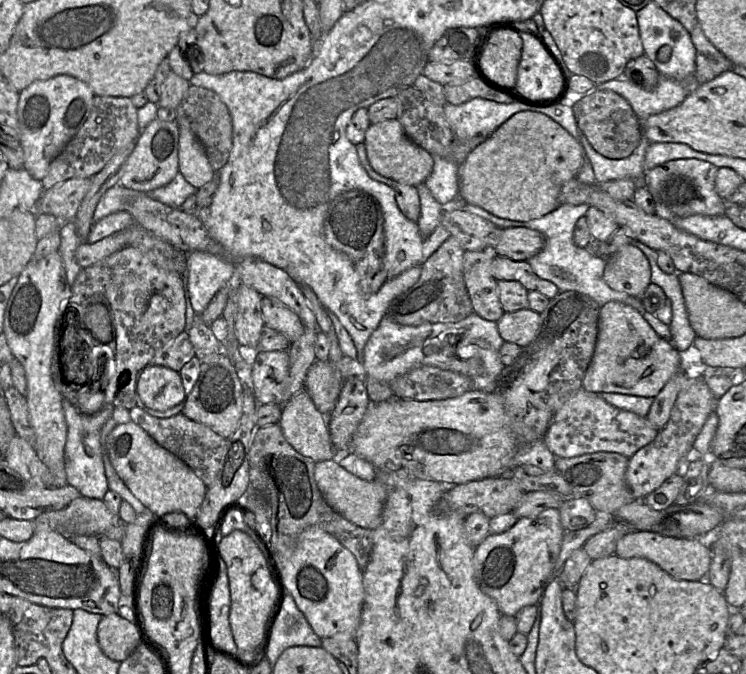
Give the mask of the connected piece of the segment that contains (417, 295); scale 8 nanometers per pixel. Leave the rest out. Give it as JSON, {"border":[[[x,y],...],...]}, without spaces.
{"border":[[[452,235],[421,265],[418,281],[394,298],[386,315],[407,326],[459,322],[474,313],[463,274],[464,248]]]}

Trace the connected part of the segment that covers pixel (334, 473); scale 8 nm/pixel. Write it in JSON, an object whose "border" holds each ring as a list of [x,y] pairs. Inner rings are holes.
{"border":[[[333,460],[315,463],[314,478],[326,503],[345,519],[370,530],[380,525],[387,497],[386,487],[381,482],[359,479]]]}

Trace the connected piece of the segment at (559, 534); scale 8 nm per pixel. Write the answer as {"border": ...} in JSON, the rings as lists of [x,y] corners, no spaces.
{"border":[[[549,508],[536,516],[519,518],[515,525],[504,533],[489,534],[475,548],[476,582],[480,589],[496,602],[502,615],[516,616],[523,607],[539,604],[546,586],[557,574],[556,564],[565,532],[559,510]]]}

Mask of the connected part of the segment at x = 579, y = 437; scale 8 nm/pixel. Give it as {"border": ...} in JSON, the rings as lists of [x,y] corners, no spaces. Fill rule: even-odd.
{"border":[[[581,388],[556,410],[543,440],[556,457],[571,458],[594,452],[615,452],[630,458],[652,442],[658,432],[646,417],[616,408],[597,393]]]}

